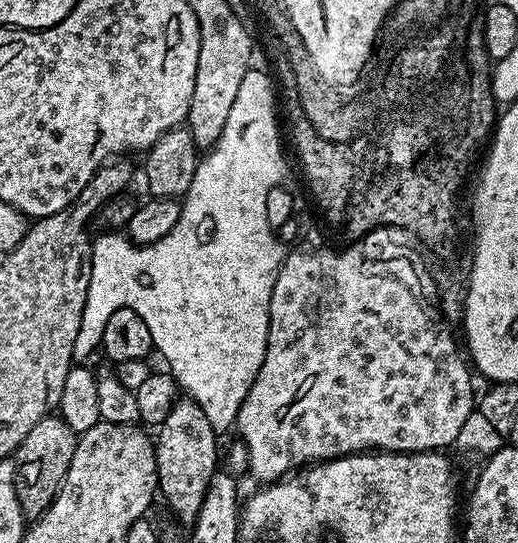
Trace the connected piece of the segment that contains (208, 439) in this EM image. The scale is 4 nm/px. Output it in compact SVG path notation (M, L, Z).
M187 396L177 397L176 403L170 408L170 416L162 420L154 434L156 448L156 485L159 497L164 497L172 514L180 522L191 524L196 521L198 508L202 508L202 500L206 500L206 488L210 488L210 480L218 472L216 466L216 442L218 436L214 428L210 428L210 420L206 420L202 408L192 398Z

